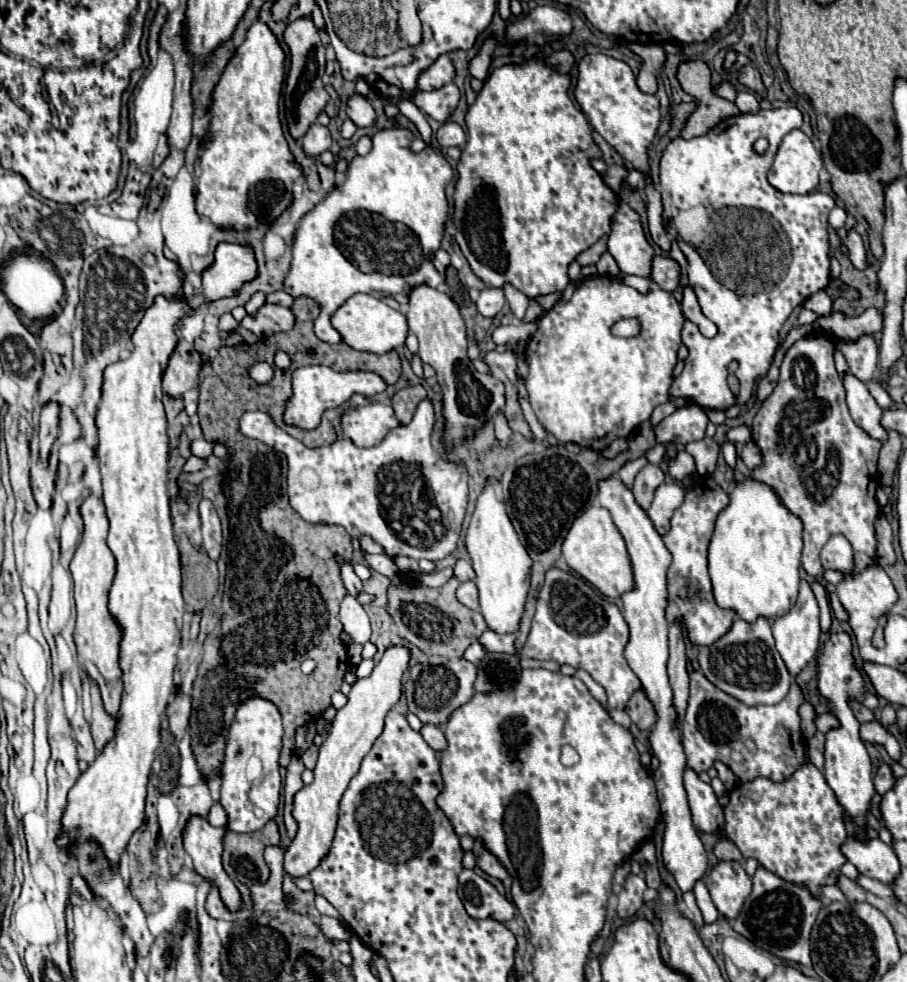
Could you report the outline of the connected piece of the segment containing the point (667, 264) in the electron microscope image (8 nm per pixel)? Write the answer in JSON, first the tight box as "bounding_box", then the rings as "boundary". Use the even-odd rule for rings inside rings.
{"bounding_box":[651,256,681,292],"boundary":[[[655,256],[653,258],[653,272],[651,272],[651,280],[655,284],[659,284],[665,290],[667,284],[667,292],[673,292],[679,286],[681,280],[681,268],[679,264],[669,258],[669,256]]]}

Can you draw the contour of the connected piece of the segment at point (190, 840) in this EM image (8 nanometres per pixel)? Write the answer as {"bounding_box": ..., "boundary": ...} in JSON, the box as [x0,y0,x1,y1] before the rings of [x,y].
{"bounding_box":[183,816,241,910],"boundary":[[[191,816],[183,830],[183,846],[185,852],[191,856],[195,870],[219,888],[225,906],[229,910],[239,910],[241,894],[221,866],[223,834],[225,828],[211,826],[209,820],[203,816]]]}

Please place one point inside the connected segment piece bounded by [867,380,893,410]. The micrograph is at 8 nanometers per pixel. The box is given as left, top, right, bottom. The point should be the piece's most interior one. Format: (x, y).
(883, 399)

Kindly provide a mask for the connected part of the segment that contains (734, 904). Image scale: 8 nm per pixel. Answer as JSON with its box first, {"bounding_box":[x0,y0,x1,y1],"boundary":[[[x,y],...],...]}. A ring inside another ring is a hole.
{"bounding_box":[705,862,751,918],"boundary":[[[719,862],[705,878],[705,886],[721,916],[737,918],[745,898],[751,894],[751,878],[739,862]]]}

